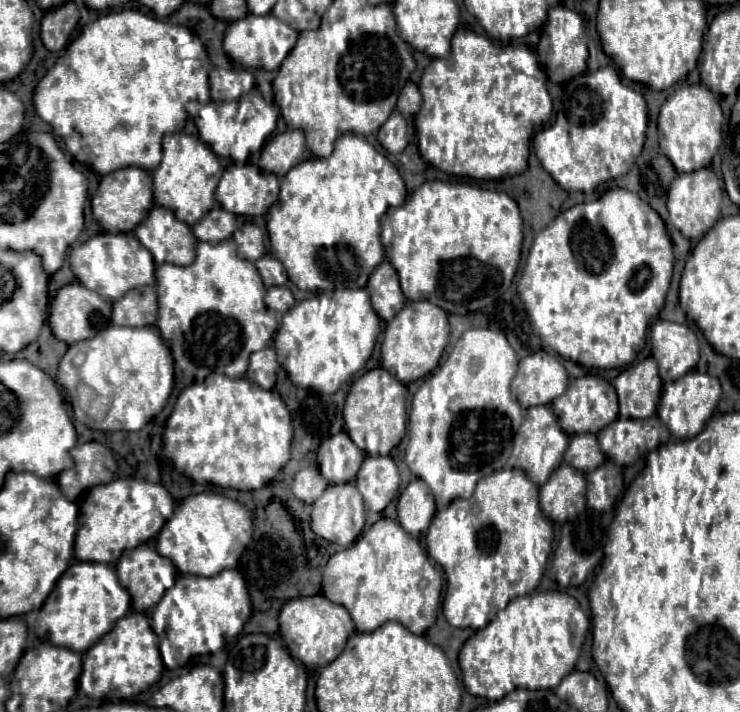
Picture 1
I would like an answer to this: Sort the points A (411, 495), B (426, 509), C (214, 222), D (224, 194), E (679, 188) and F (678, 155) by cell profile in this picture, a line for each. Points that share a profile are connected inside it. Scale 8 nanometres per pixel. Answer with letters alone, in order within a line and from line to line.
A B
C
D
E
F

